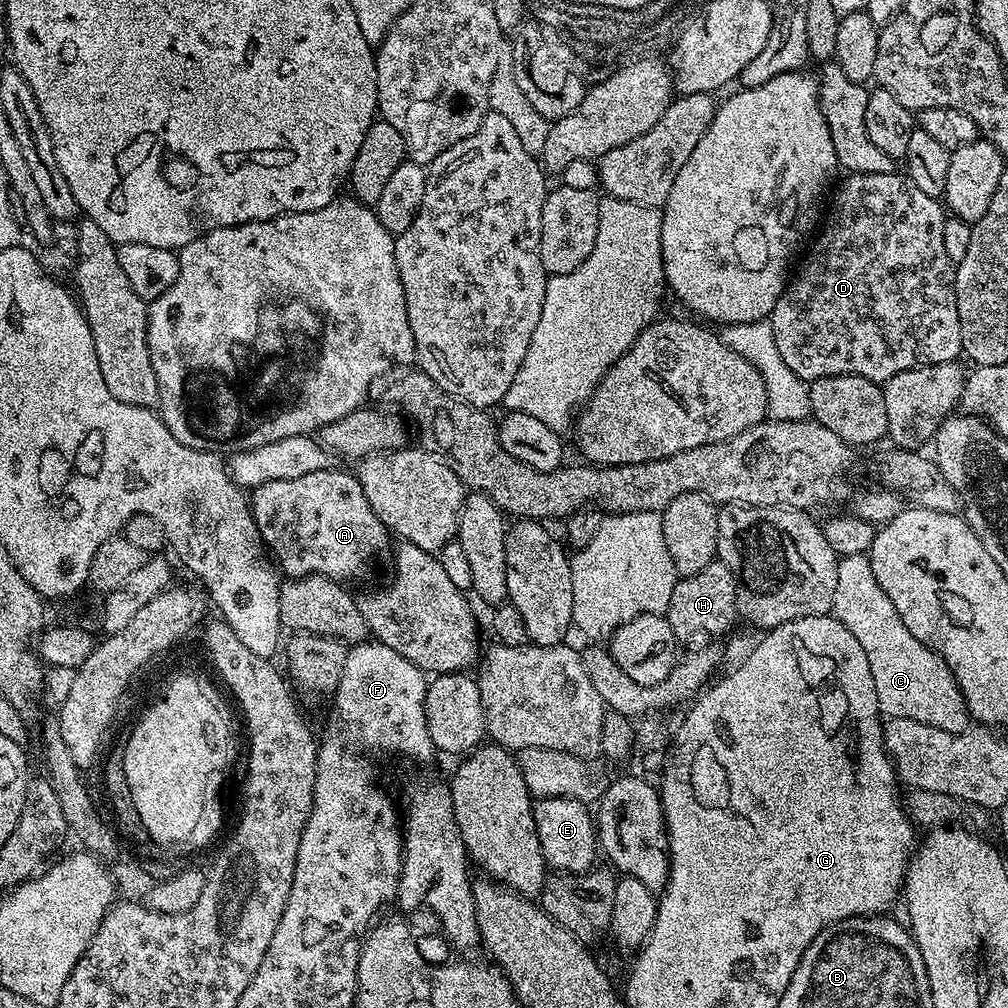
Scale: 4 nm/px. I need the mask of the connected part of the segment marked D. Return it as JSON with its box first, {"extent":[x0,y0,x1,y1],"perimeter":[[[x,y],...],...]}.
{"extent":[770,171,962,385],"perimeter":[[[899,171],[886,174],[855,174],[845,175],[836,197],[832,200],[832,209],[828,212],[828,221],[819,229],[818,235],[811,241],[812,249],[800,268],[800,273],[789,279],[784,292],[774,306],[770,323],[774,330],[774,346],[778,346],[778,354],[786,361],[786,366],[794,370],[800,380],[811,382],[827,376],[861,376],[883,385],[885,380],[894,378],[894,374],[905,372],[911,368],[953,362],[961,355],[962,330],[958,322],[958,302],[956,301],[956,286],[954,283],[954,265],[946,254],[946,245],[942,243],[942,226],[946,219],[945,209],[941,201],[930,194],[922,194],[918,186],[914,186],[907,175]]]}

